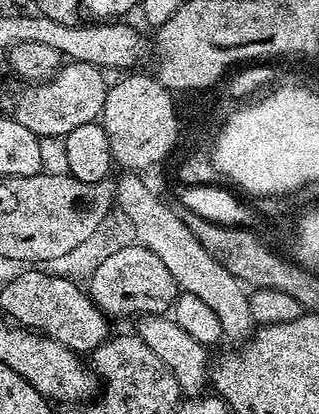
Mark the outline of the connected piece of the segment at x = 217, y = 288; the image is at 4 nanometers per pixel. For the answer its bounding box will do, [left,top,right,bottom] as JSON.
[114,173,256,340]

